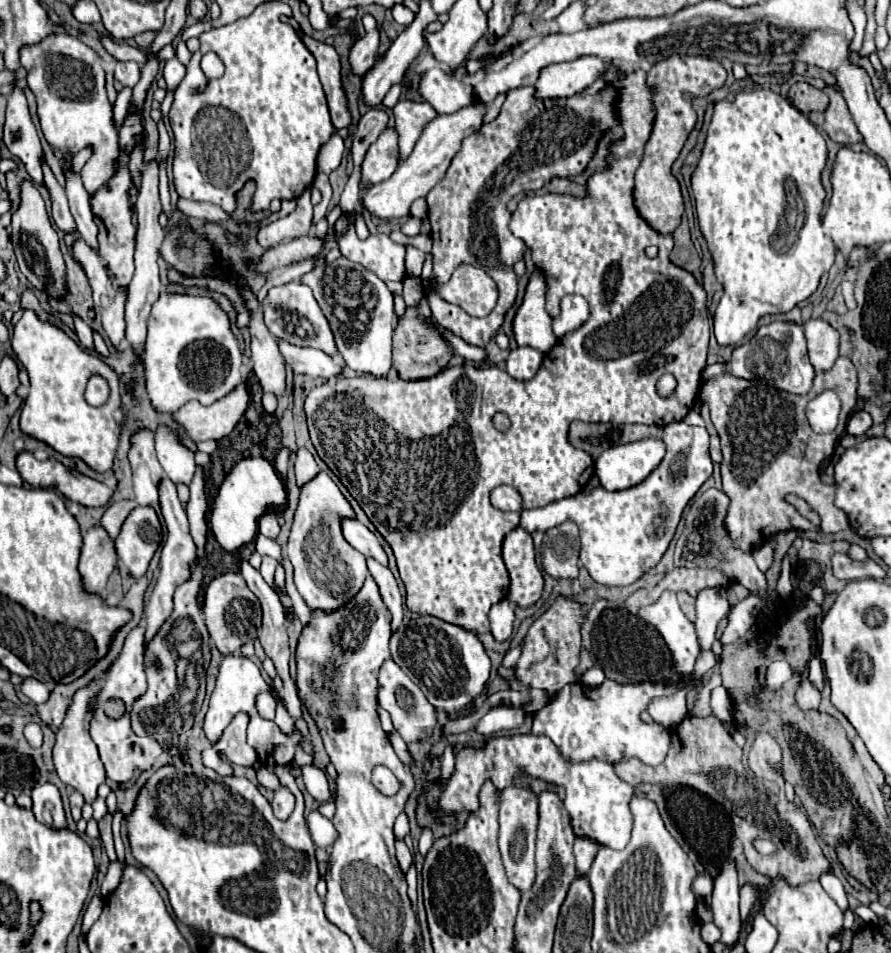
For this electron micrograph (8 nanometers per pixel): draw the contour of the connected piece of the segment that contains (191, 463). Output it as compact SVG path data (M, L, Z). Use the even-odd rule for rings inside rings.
M157 426L155 430L155 450L161 468L175 482L189 484L195 474L195 458L193 452L183 446L179 434L169 426Z

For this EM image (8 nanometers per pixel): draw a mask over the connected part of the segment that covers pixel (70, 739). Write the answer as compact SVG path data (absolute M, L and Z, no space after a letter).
M101 674L87 688L79 690L75 694L75 700L73 700L69 712L67 712L67 724L65 724L63 730L57 732L57 742L55 742L55 748L53 748L53 760L55 760L55 768L57 768L57 774L59 774L61 782L73 786L75 790L79 790L85 796L87 804L93 804L97 800L97 788L107 780L105 766L99 758L95 742L89 736L91 714L87 712L87 704L91 700L91 696L95 696L95 692L99 692L99 688L103 684L103 678L105 678L105 674Z

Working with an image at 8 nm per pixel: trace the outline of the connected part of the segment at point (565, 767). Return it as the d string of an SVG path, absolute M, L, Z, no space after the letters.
M501 736L489 740L485 748L463 748L455 758L453 776L443 786L437 806L439 810L435 810L435 814L439 814L445 824L455 824L455 814L459 810L479 808L479 788L487 778L491 778L493 784L503 790L513 784L519 768L525 768L525 772L529 772L531 776L545 778L547 782L553 782L557 786L565 786L565 808L569 810L571 824L577 836L587 836L615 850L627 846L633 828L633 814L629 810L633 786L623 782L609 762L597 758L585 762L567 760L547 736Z

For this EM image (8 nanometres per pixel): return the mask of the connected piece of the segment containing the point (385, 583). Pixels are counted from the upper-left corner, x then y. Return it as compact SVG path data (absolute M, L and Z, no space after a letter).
M367 558L367 566L369 566L369 572L373 576L373 580L377 582L379 586L379 592L381 592L381 598L383 602L387 604L391 616L393 616L393 622L391 622L391 630L397 632L397 628L403 624L403 598L401 598L401 592L399 592L399 586L391 574L389 568L383 568L377 560L371 560Z

